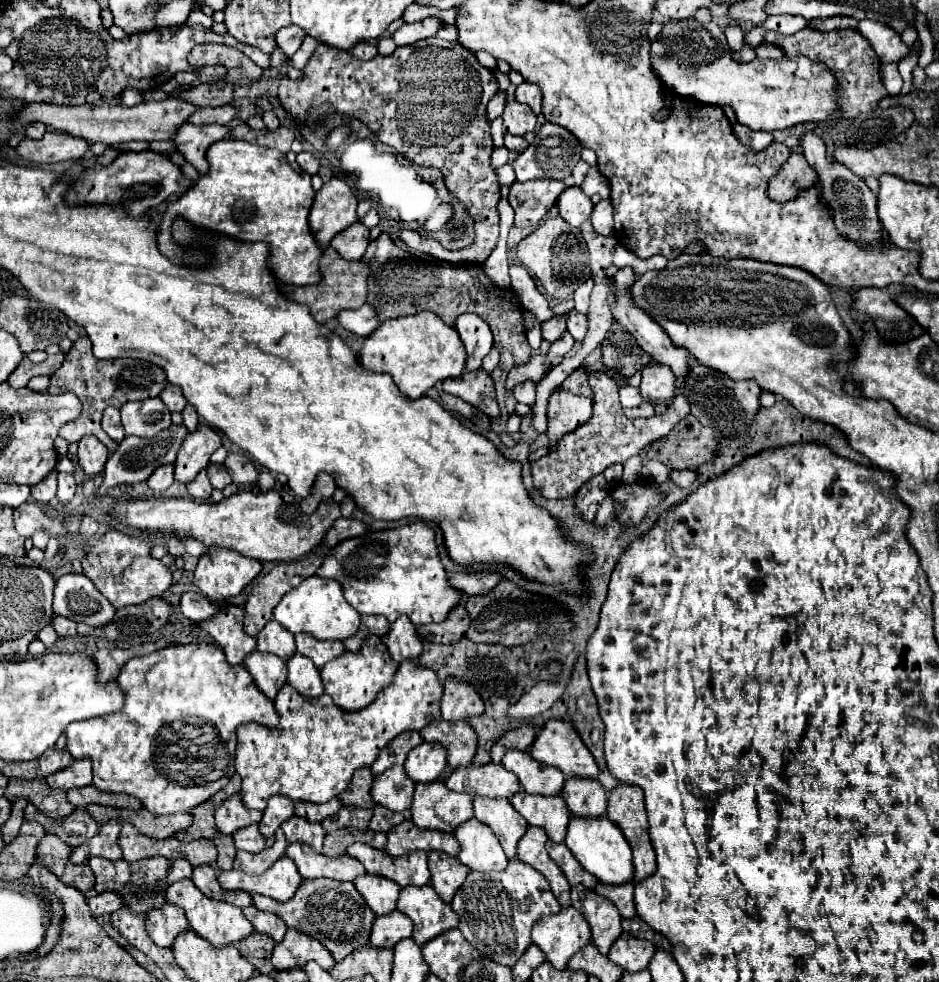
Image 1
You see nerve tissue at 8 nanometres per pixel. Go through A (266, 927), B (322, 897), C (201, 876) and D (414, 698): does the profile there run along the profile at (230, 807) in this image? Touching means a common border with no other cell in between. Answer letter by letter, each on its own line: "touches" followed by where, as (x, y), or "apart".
A: apart
B: apart
C: apart
D: touches (244, 805)

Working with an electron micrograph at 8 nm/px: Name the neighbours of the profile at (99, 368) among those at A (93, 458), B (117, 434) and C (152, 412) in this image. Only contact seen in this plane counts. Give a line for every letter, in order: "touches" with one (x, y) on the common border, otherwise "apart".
A: touches (98, 438)
B: touches (102, 427)
C: touches (138, 399)

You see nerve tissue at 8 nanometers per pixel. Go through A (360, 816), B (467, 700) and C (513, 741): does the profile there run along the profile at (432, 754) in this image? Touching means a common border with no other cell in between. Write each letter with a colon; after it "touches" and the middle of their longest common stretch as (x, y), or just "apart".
A: apart
B: apart
C: apart

